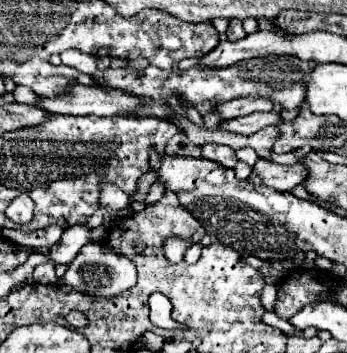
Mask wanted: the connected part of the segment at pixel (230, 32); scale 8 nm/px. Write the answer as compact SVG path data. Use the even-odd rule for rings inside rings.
M232 20L228 30L226 30L226 36L228 36L228 40L242 40L242 38L246 38L242 22L240 20Z

